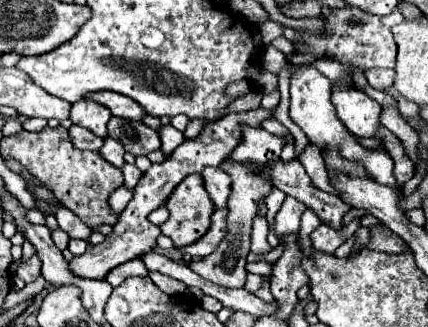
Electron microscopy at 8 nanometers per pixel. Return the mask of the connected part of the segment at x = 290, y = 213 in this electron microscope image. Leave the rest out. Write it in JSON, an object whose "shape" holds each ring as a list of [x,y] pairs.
{"shape":[[[286,196],[282,208],[276,214],[276,222],[274,222],[276,232],[278,234],[284,234],[284,232],[296,232],[298,234],[298,230],[300,230],[300,216],[302,216],[304,210],[306,208],[304,208],[302,202],[298,202],[296,198]]]}

